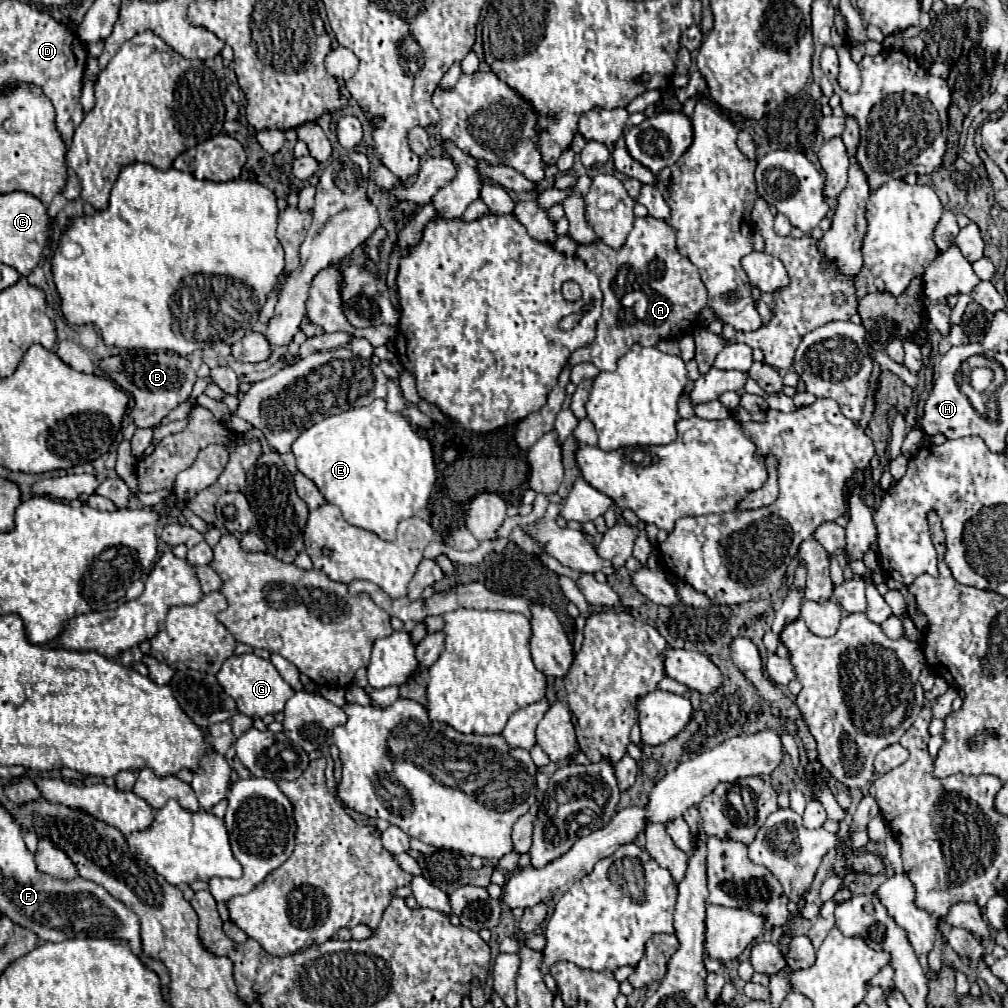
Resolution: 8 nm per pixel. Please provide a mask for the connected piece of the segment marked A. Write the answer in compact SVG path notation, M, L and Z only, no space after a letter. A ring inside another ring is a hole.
M654 216L634 218L632 232L622 248L614 250L614 248L606 246L602 240L594 240L592 244L586 244L586 246L578 244L576 254L600 278L600 288L604 292L604 304L602 304L602 316L598 320L596 340L590 346L580 348L570 356L568 364L572 364L572 366L576 366L580 362L592 362L596 368L612 372L612 370L616 370L616 360L632 344L656 346L660 340L666 340L666 338L680 340L682 336L690 334L698 322L700 312L706 306L706 288L700 278L700 272L686 256L678 254L676 230L666 220L660 220Z

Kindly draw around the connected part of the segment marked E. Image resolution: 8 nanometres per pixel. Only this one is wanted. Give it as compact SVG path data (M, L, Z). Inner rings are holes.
M374 400L370 406L352 408L338 416L324 418L294 440L292 452L298 470L318 486L330 504L336 504L342 510L348 524L370 530L388 542L394 540L398 522L424 510L434 492L436 466L430 442L420 438L402 416L390 414L384 400Z

